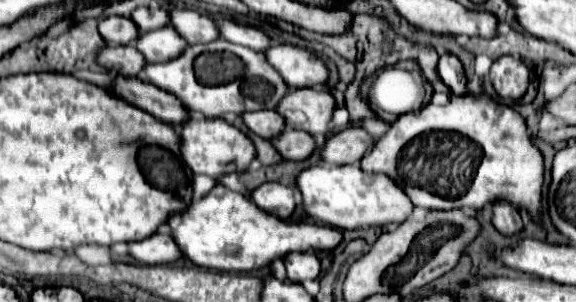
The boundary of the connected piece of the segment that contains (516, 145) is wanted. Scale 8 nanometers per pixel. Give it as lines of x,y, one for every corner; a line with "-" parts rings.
468,94
444,106
426,104
418,112
402,114
374,140
358,166
368,174
386,174
396,180
414,206
428,210
462,206
482,210
496,198
508,198
532,218
540,212
542,154
534,148
524,118
488,96

